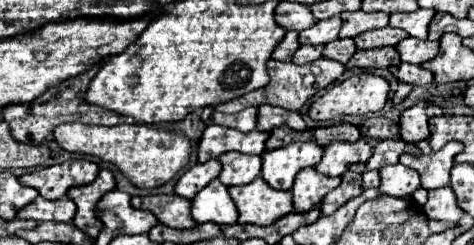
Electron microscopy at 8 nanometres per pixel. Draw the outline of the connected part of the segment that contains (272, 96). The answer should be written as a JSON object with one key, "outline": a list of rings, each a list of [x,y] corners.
{"outline":[[[319,58],[315,60],[313,64],[303,64],[303,66],[297,66],[293,62],[279,62],[279,60],[269,60],[269,84],[255,90],[255,92],[249,92],[241,98],[233,98],[229,102],[223,102],[223,104],[217,104],[215,110],[219,112],[227,112],[227,114],[235,114],[247,106],[261,106],[261,104],[271,104],[271,106],[281,106],[285,110],[299,110],[309,98],[313,98],[319,90],[327,88],[329,84],[333,84],[341,74],[345,72],[345,66],[341,62],[335,62],[335,60],[327,60],[327,58]]]}

